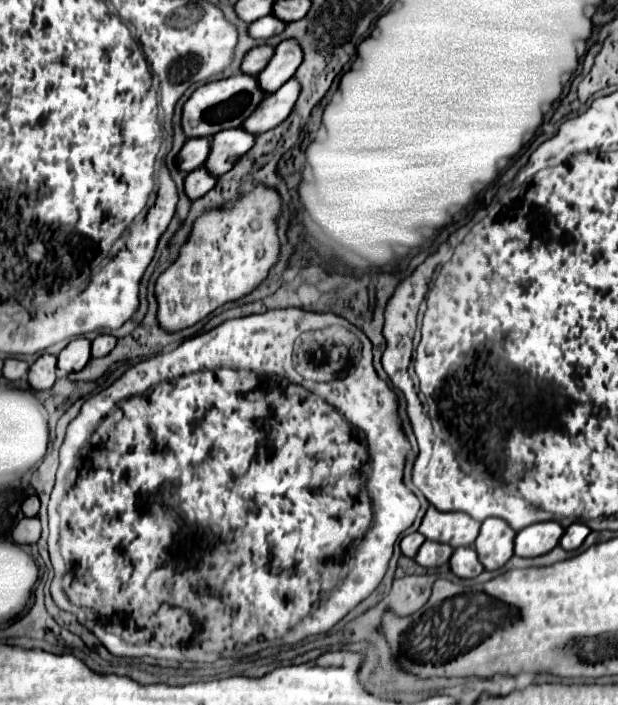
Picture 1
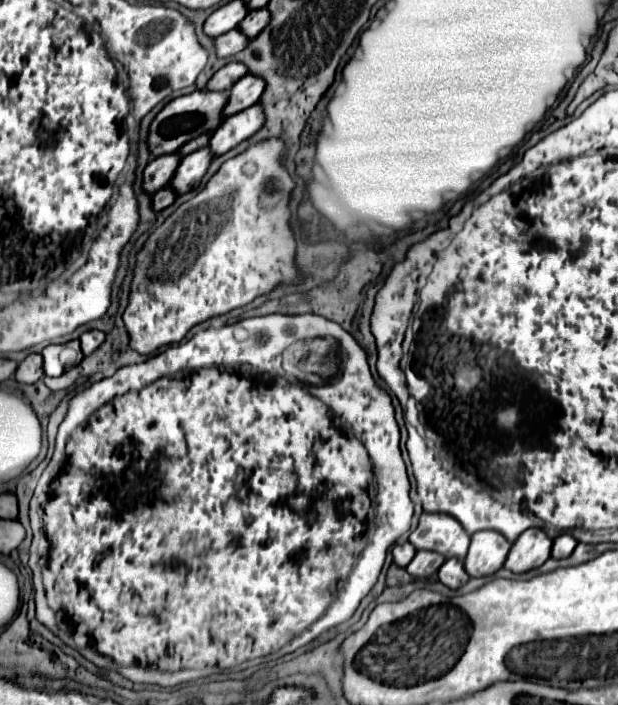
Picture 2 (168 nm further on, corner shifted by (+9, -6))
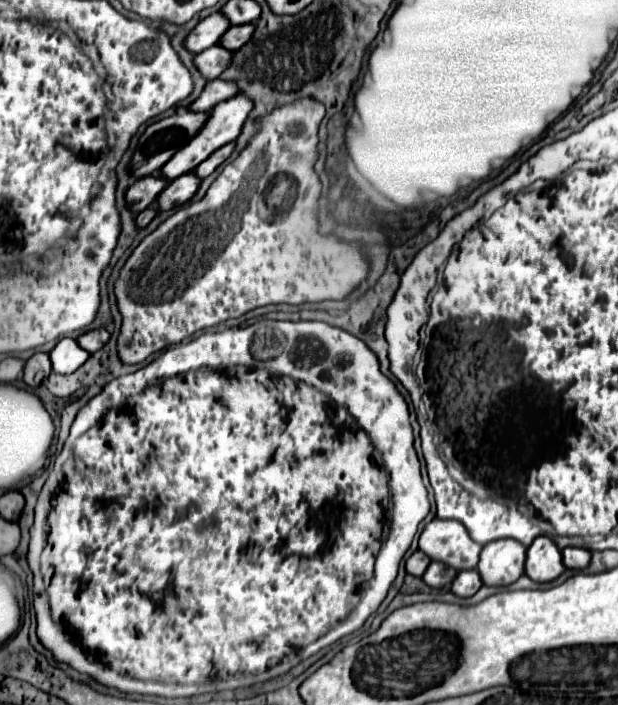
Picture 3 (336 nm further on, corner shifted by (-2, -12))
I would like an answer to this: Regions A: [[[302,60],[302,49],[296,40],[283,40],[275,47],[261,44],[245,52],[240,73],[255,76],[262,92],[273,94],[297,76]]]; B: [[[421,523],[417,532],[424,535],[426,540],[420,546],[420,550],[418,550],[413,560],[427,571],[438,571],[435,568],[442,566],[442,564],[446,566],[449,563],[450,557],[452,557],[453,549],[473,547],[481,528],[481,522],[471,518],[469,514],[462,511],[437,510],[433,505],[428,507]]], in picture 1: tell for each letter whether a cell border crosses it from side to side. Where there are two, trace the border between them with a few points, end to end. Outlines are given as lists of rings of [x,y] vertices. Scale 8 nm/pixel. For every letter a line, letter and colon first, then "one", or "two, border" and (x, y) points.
A: two, border (275, 47), (270, 59), (257, 76)
B: two, border (426, 540), (447, 543), (453, 548)

